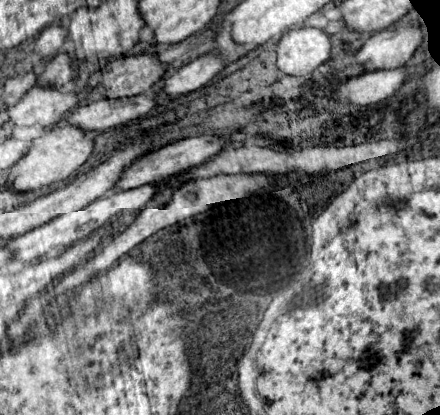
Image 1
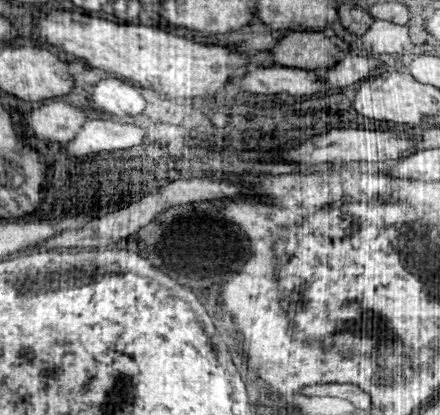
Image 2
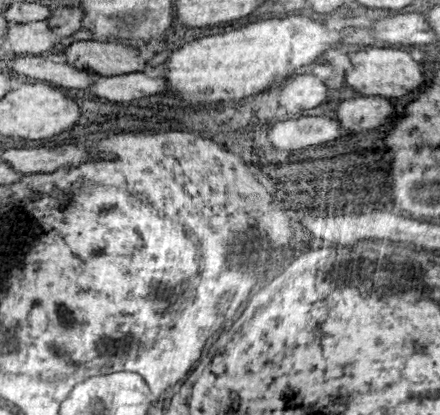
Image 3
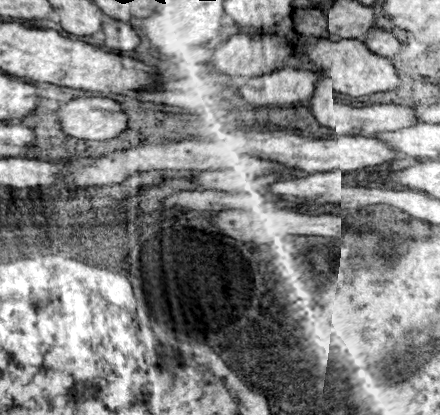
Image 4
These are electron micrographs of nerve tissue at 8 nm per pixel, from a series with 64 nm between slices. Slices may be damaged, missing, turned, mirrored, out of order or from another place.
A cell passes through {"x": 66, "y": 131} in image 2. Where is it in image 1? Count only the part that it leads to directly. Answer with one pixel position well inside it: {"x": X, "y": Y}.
{"x": 383, "y": 52}

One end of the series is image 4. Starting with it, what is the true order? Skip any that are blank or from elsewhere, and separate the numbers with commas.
4, 1, 2, 3

